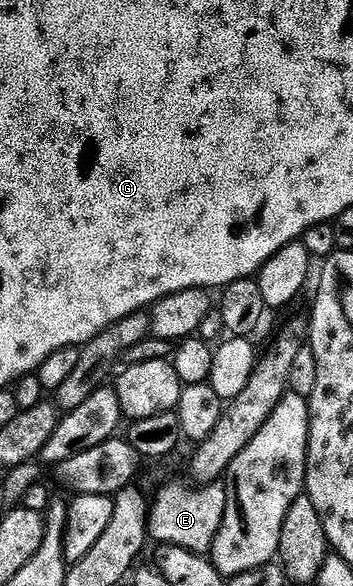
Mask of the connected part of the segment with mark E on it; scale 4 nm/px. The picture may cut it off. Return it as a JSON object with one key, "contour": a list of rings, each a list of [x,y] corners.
{"contour":[[[222,482],[191,487],[186,487],[183,483],[167,483],[155,497],[153,495],[150,515],[147,518],[147,533],[159,545],[180,547],[194,555],[206,556],[223,528],[227,488]]]}

